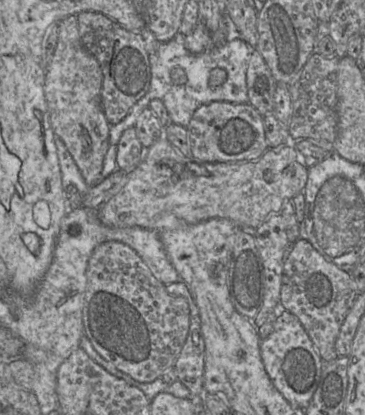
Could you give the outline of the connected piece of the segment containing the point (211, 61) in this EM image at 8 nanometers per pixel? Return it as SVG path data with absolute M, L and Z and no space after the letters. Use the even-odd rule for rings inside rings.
M232 29L232 37L230 40L226 41L221 45L216 45L215 47L207 51L204 51L202 53L192 54L184 47L184 37L185 36L181 35L178 32L178 34L170 41L160 43L156 53L149 56L150 67L151 67L151 82L150 82L149 90L140 100L136 102L136 104L130 109L128 114L125 116L125 118L122 121L120 121L115 125L110 126L109 148L104 158L103 169L101 172L101 179L108 177L117 169L116 158L117 158L117 148L118 148L119 140L126 129L134 127L139 115L146 107L149 107L149 103L151 100L153 99L161 100L169 113L172 123L183 126L185 128L189 124L195 110L199 108L201 105L208 104L213 101L230 102L234 104L249 103L248 89L247 89L247 83L246 83L246 72L251 58L252 49L254 48L251 48L238 35L234 35L233 29ZM175 66L179 66L184 69L187 76L186 84L174 85L172 83L170 79L170 72L172 68ZM215 68L224 69L227 73L227 77L223 84L219 86L210 86L209 84L210 72Z

